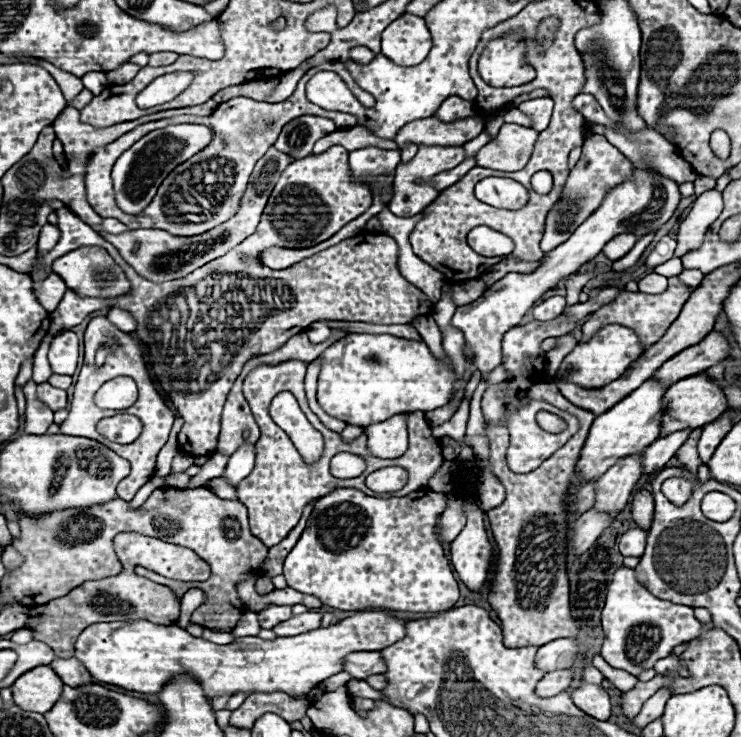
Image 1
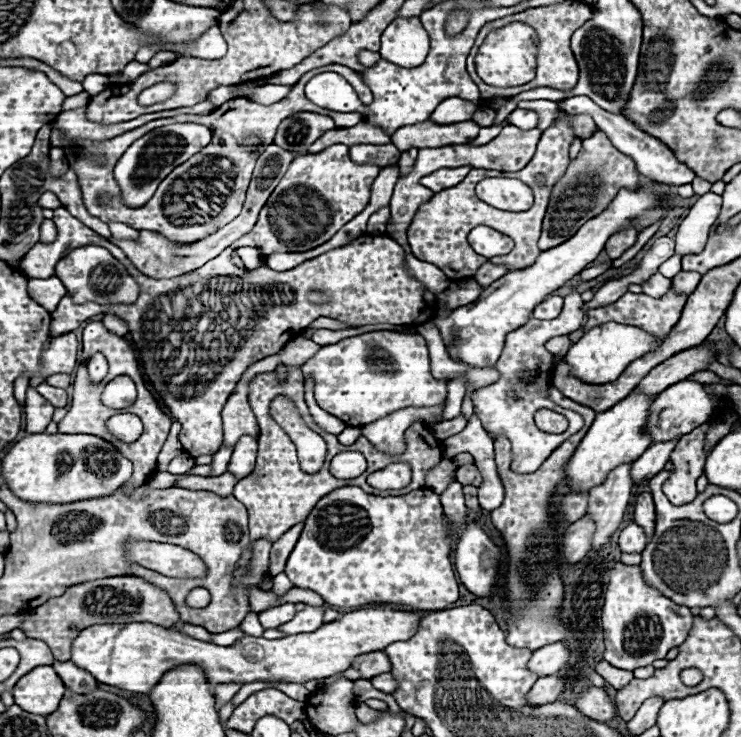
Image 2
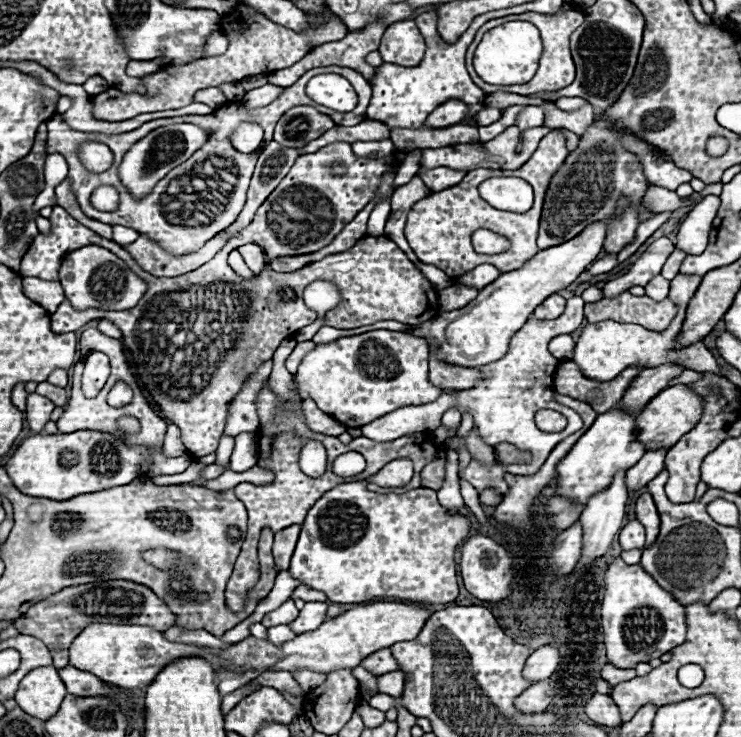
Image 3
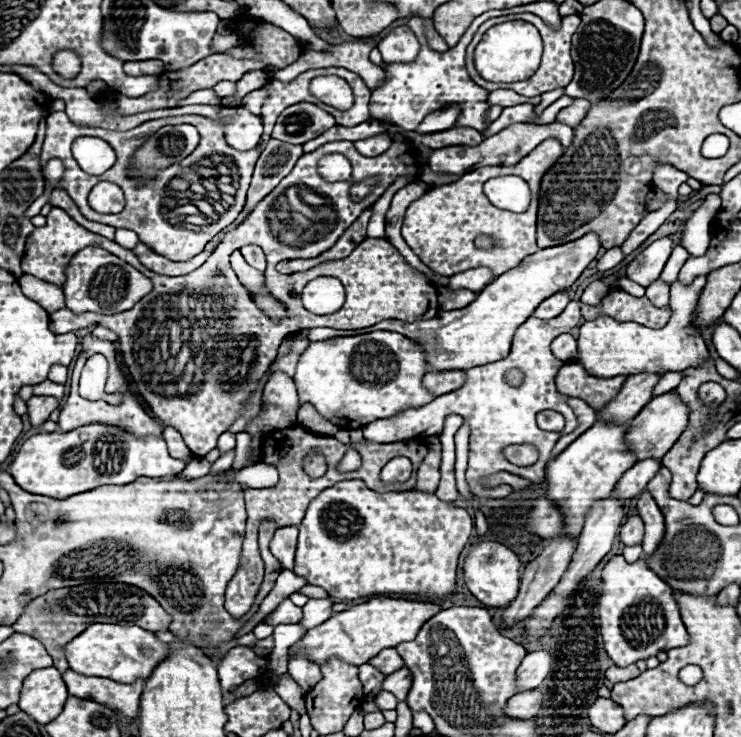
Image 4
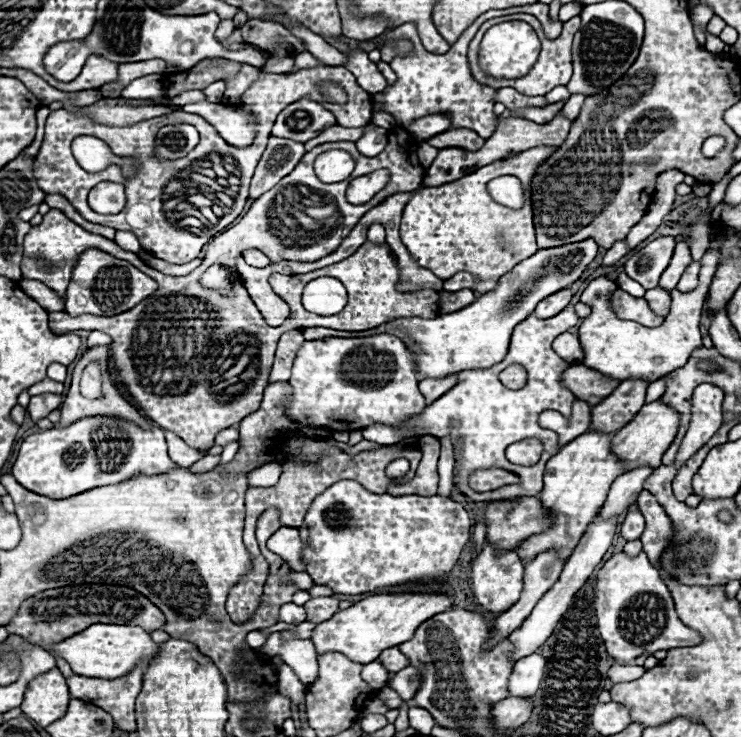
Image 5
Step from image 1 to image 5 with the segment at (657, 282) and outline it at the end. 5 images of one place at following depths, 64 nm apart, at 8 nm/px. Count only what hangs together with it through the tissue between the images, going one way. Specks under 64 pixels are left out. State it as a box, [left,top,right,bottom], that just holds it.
[644,288,670,314]

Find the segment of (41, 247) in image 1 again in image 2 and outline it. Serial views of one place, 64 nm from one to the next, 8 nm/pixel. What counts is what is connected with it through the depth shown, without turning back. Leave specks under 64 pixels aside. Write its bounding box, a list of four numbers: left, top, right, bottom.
[40,220,56,244]

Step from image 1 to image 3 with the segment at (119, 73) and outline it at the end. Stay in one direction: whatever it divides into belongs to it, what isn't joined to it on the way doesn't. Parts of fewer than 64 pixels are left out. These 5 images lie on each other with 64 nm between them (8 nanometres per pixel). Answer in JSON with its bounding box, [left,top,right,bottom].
[126,60,160,78]

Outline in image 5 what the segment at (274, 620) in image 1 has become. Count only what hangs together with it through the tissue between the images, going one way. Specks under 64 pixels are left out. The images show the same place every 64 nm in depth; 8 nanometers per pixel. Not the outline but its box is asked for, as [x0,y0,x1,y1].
[278,602,306,624]

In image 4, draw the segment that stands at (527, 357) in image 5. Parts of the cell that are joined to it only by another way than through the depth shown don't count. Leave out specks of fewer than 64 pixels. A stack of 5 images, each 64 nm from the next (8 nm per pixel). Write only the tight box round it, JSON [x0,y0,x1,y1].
[362,300,582,498]

